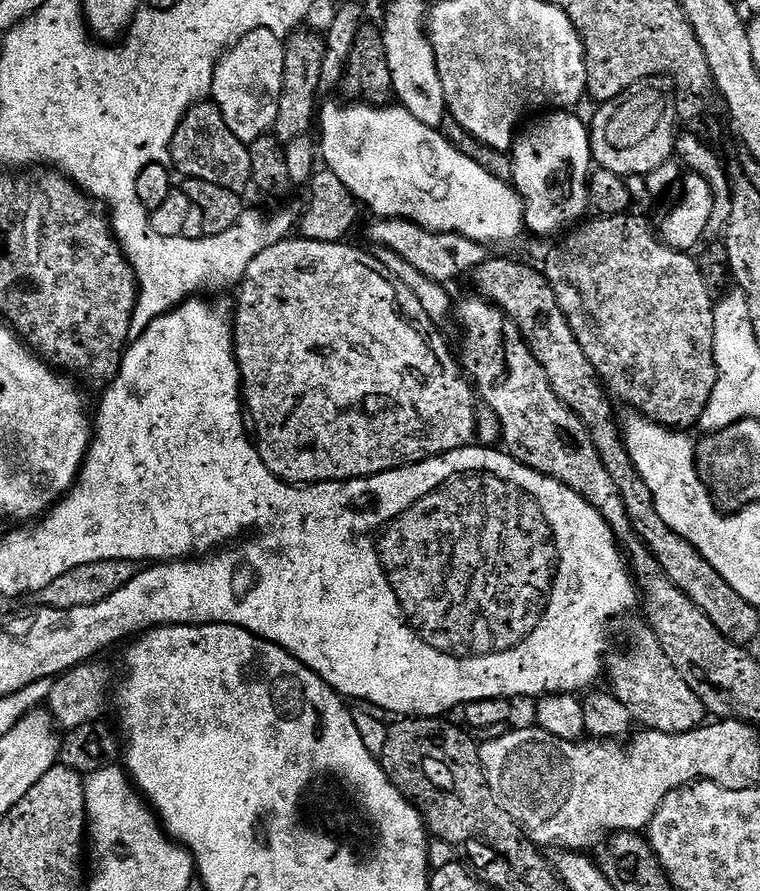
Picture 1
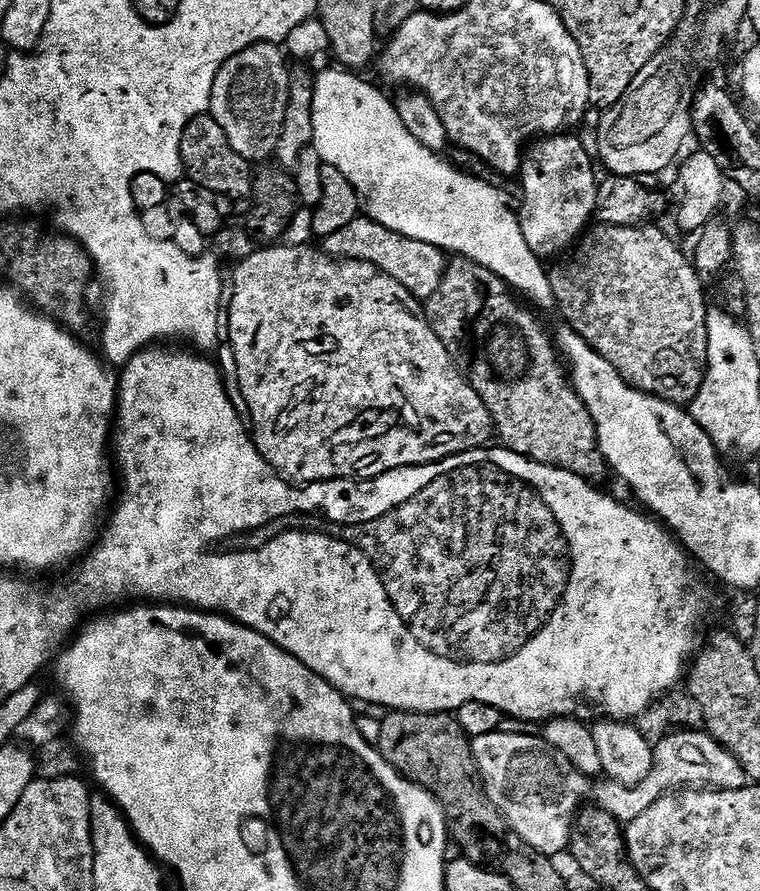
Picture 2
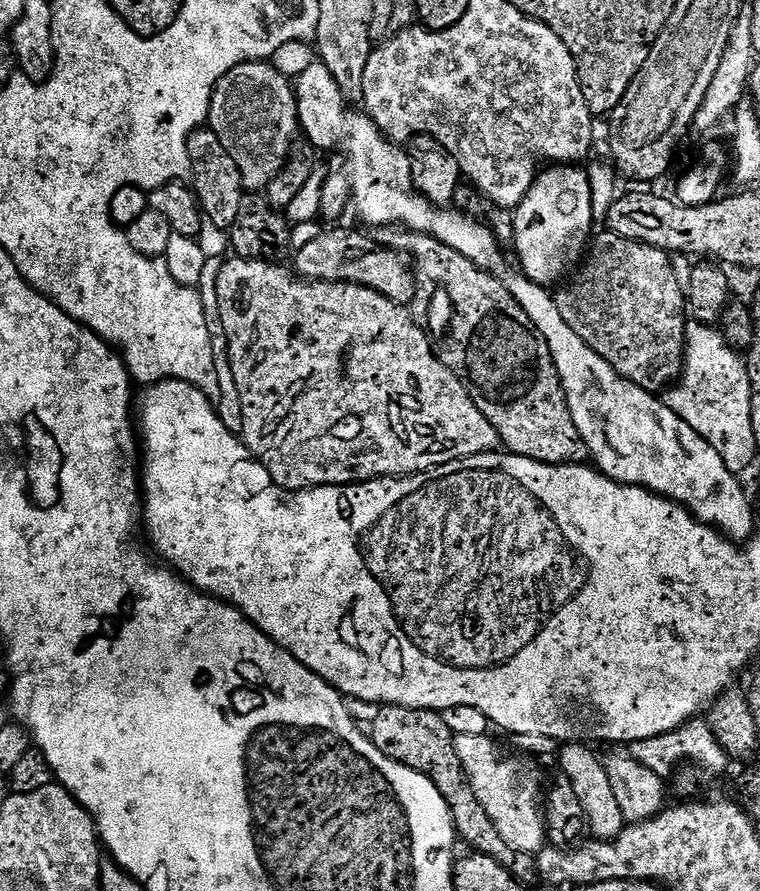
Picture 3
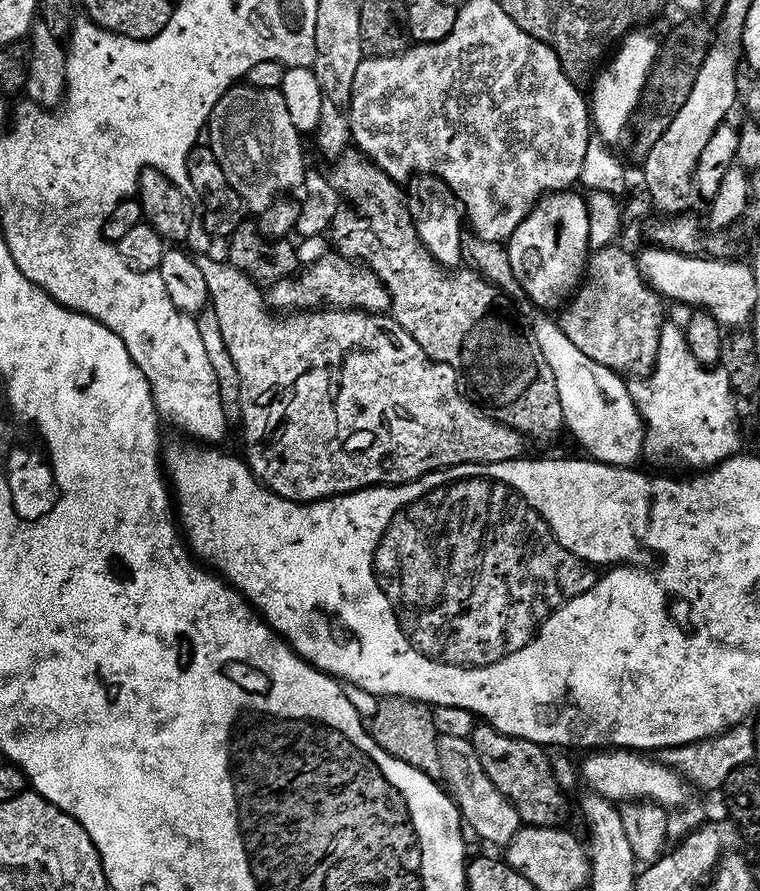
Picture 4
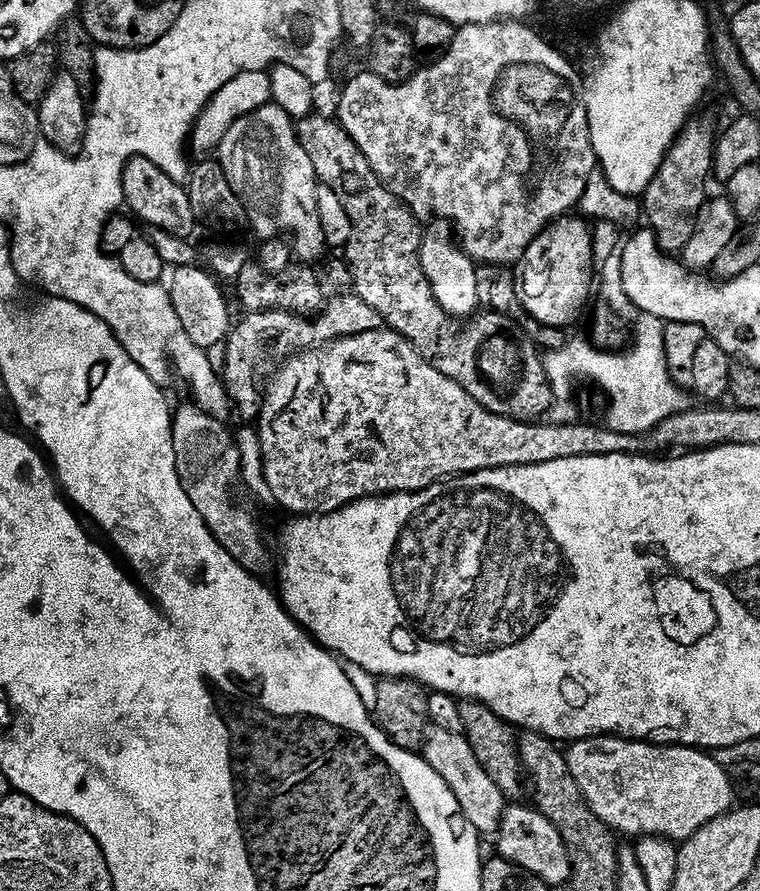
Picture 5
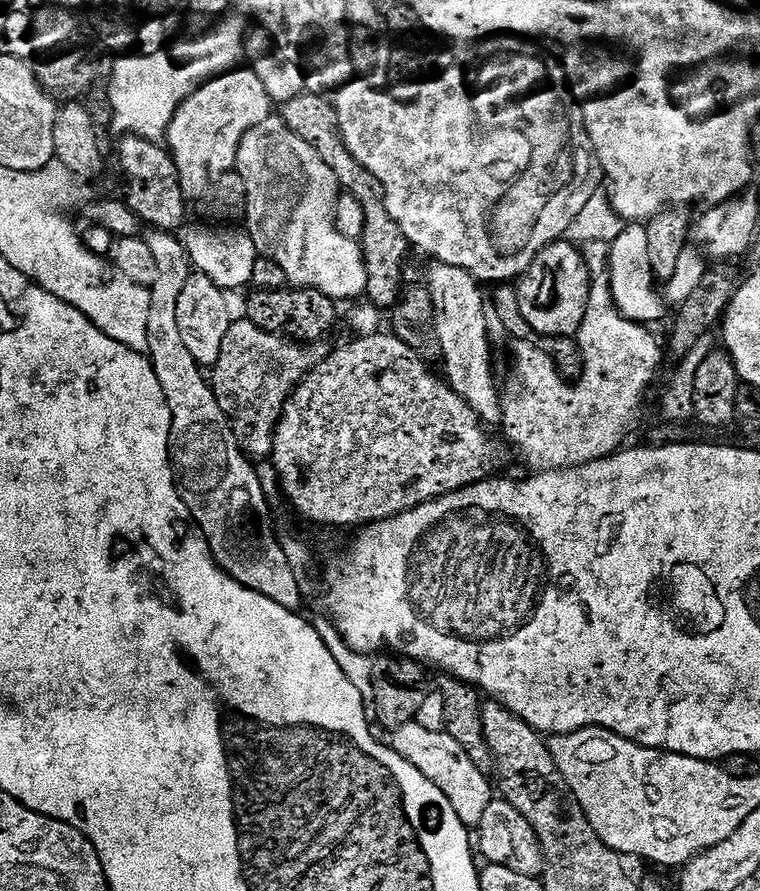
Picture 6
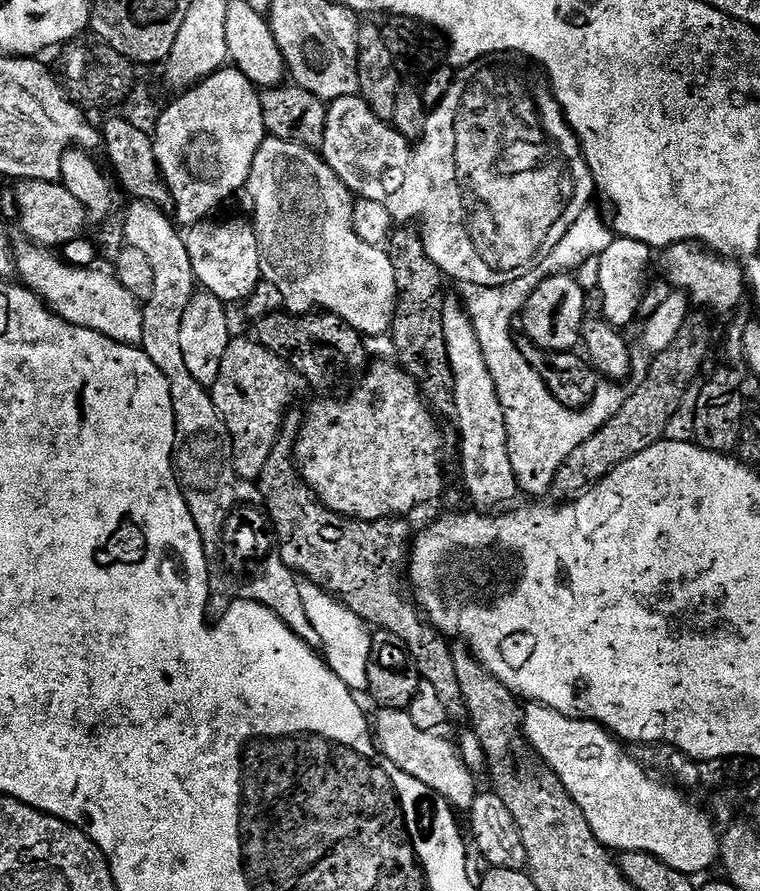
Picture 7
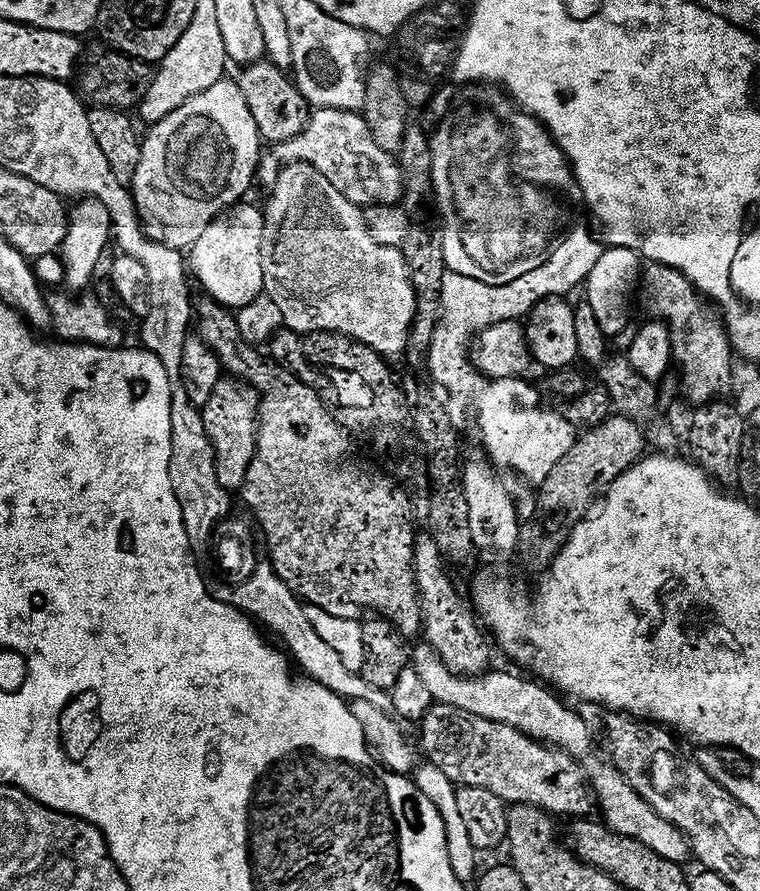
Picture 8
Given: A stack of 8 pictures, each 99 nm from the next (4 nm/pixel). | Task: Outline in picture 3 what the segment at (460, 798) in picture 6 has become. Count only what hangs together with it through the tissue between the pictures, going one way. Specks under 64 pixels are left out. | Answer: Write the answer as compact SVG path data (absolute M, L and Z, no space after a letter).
M491 735L455 736L455 750L464 773L474 781L475 797L482 802L482 810L502 834L508 852L536 854L546 844L546 816L542 811L542 788L536 768L528 760L516 756L500 756Z

